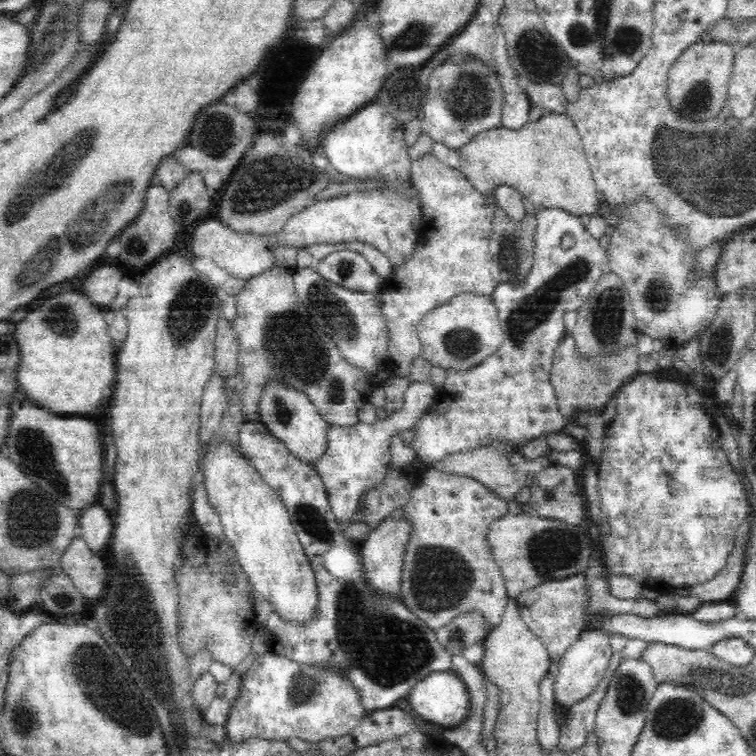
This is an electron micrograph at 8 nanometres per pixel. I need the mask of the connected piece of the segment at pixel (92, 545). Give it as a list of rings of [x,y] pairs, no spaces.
[[[94,504],[82,511],[78,521],[81,527],[81,537],[92,553],[103,554],[107,540],[112,533],[110,513],[100,504]]]

